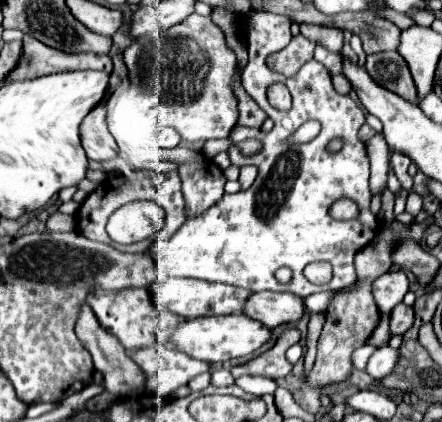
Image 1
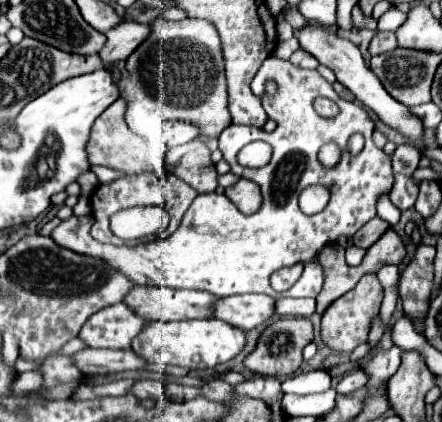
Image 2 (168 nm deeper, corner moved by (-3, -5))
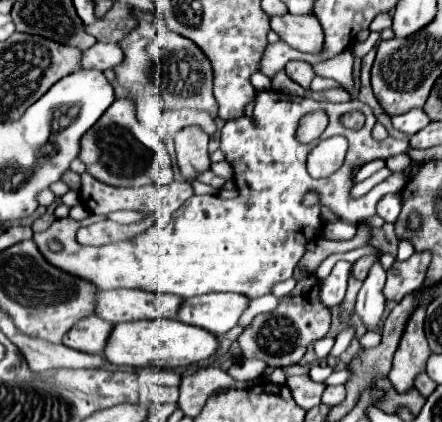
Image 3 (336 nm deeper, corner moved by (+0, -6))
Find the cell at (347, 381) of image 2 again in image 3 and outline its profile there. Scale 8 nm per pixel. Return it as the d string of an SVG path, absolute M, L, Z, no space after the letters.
M338 384L338 386L328 386L324 390L322 402L328 404L328 406L336 406L336 404L344 402L344 398L346 398L346 386L344 384Z

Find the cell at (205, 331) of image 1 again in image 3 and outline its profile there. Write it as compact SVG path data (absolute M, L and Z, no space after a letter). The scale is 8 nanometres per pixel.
M138 320L116 324L116 330L112 330L112 338L108 340L104 356L116 366L178 368L208 360L216 354L218 348L220 340L216 334L196 326L188 326L180 320Z

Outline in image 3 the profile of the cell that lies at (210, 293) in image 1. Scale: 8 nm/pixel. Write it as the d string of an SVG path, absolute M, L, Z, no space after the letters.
M102 290L96 316L120 324L146 318L176 318L184 300L176 294L154 294L148 290Z

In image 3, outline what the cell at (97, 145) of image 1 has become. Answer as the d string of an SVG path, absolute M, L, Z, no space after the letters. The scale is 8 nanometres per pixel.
M116 100L80 142L82 148L80 148L78 158L86 164L88 174L92 174L100 182L112 184L112 186L146 186L146 184L172 182L174 180L172 162L156 160L154 152L134 138L132 132L138 126L140 124L136 120L132 100Z

